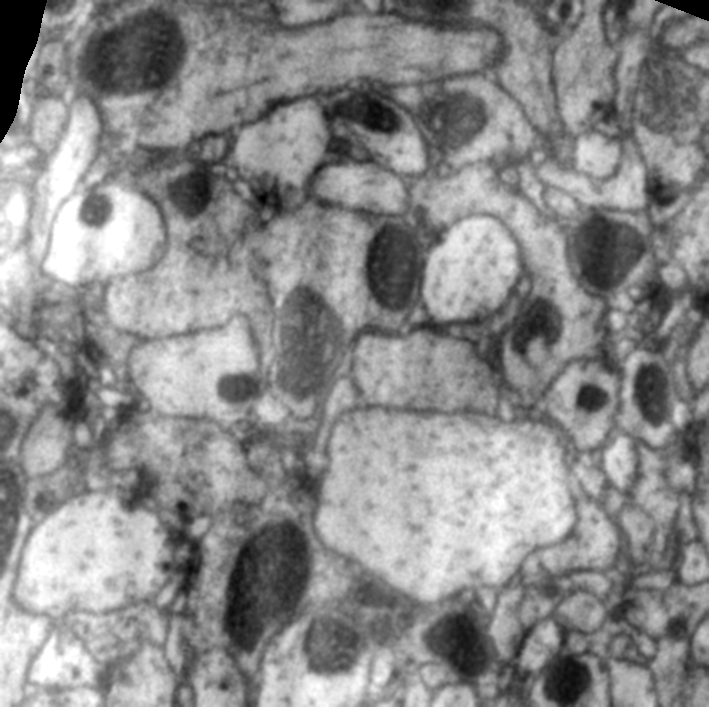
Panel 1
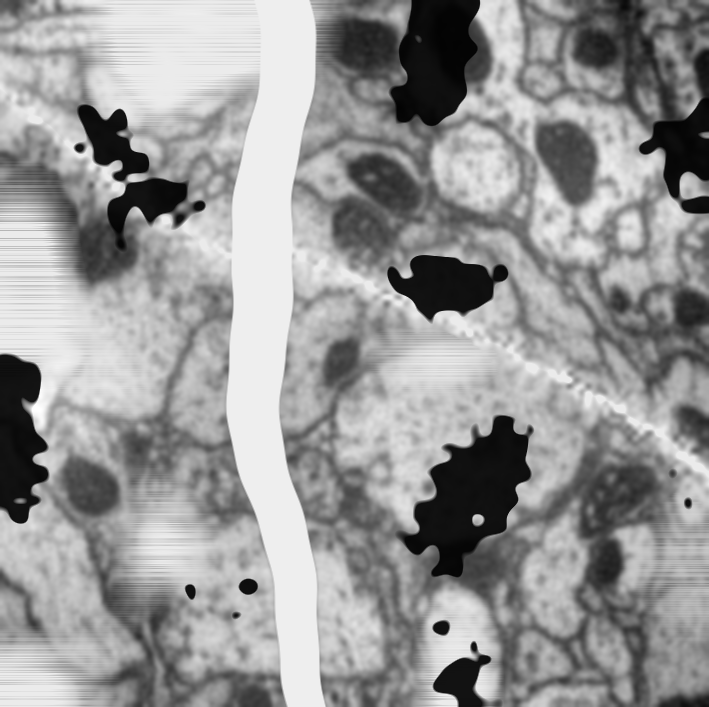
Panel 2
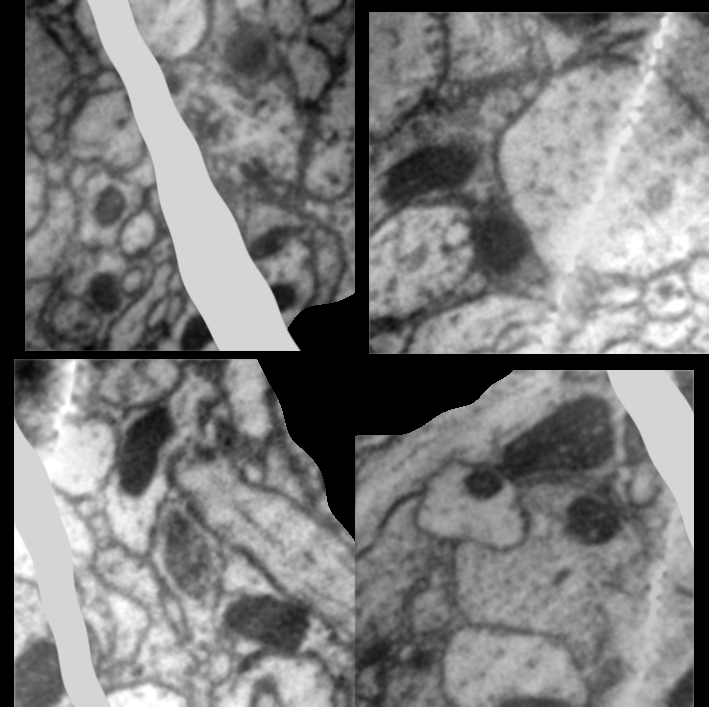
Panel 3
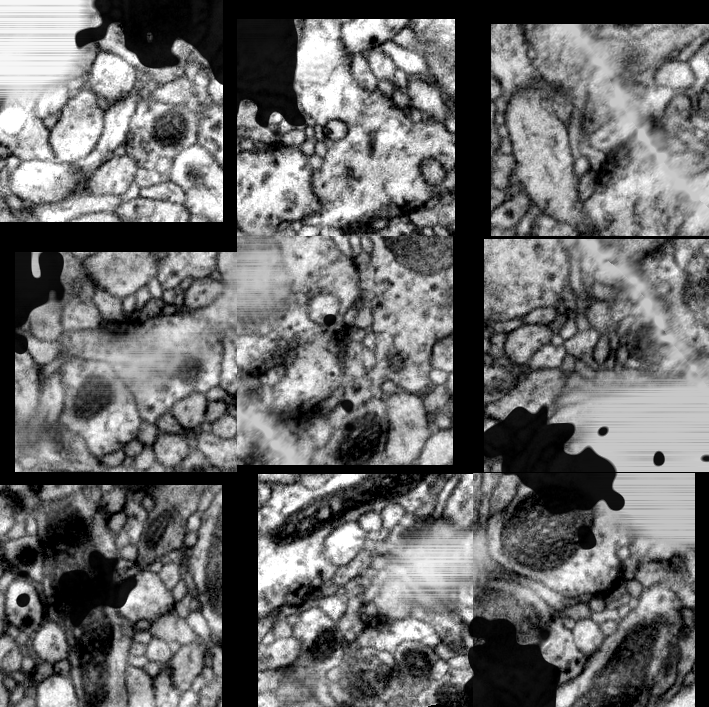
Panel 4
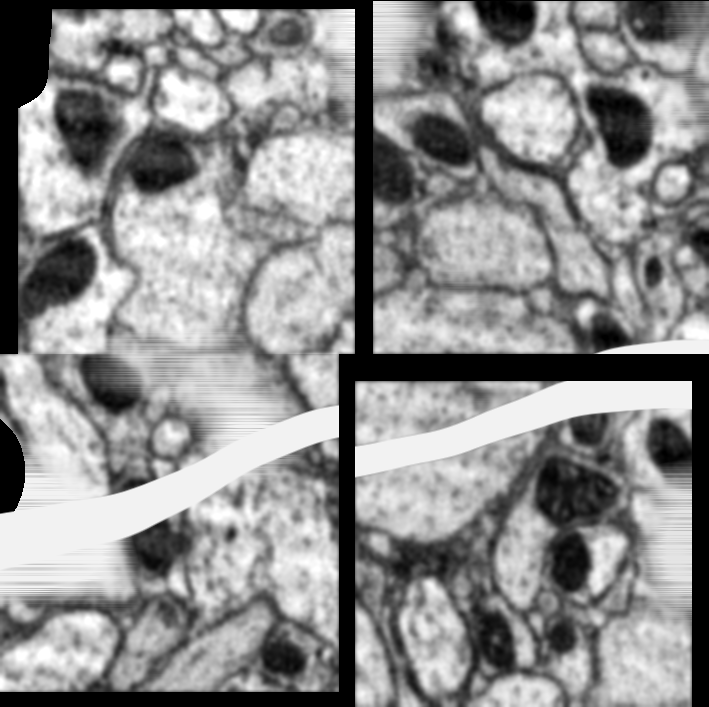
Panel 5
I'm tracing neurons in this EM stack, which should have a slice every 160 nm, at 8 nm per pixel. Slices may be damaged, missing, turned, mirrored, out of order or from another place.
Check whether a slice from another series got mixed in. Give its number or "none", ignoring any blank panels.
4

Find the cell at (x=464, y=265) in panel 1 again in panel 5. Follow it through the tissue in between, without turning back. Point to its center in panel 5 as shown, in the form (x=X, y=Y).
(x=533, y=116)

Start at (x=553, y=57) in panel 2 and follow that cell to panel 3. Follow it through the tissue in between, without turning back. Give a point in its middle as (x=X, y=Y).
(x=329, y=32)

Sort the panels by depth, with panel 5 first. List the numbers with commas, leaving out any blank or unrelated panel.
5, 2, 3, 1

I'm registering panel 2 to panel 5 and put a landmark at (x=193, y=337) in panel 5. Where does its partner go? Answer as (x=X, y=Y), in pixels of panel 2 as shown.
(x=133, y=414)

